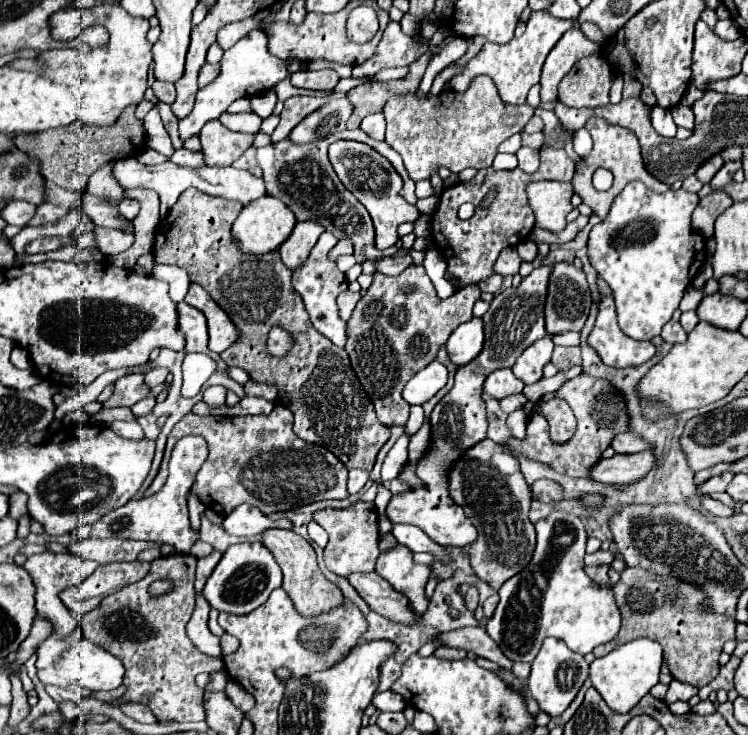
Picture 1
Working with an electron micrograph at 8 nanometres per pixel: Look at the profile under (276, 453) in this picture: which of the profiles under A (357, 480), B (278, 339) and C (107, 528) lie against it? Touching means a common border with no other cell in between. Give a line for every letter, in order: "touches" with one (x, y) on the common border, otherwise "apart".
A: touches (346, 482)
B: apart
C: touches (171, 455)

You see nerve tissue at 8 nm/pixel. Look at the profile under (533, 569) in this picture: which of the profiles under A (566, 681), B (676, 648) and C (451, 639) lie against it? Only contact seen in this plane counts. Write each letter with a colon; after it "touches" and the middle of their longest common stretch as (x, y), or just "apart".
A: touches (562, 641)
B: touches (620, 619)
C: touches (497, 645)

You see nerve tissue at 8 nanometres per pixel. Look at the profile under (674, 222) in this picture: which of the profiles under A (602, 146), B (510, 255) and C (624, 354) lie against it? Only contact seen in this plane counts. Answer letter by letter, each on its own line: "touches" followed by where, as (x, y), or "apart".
A: touches (627, 184)
B: apart
C: touches (621, 328)

